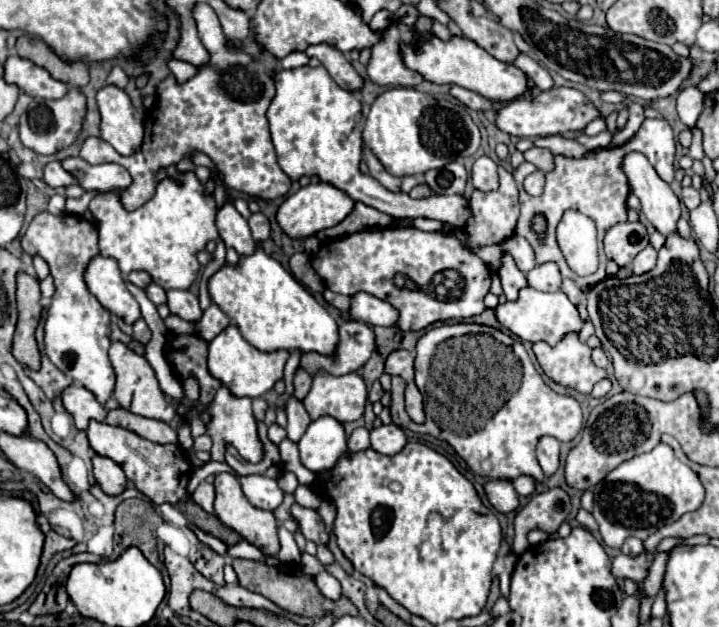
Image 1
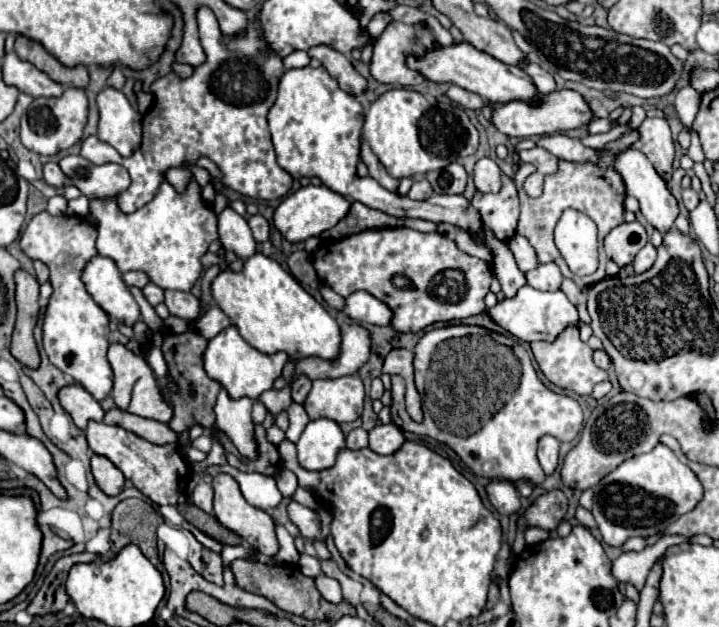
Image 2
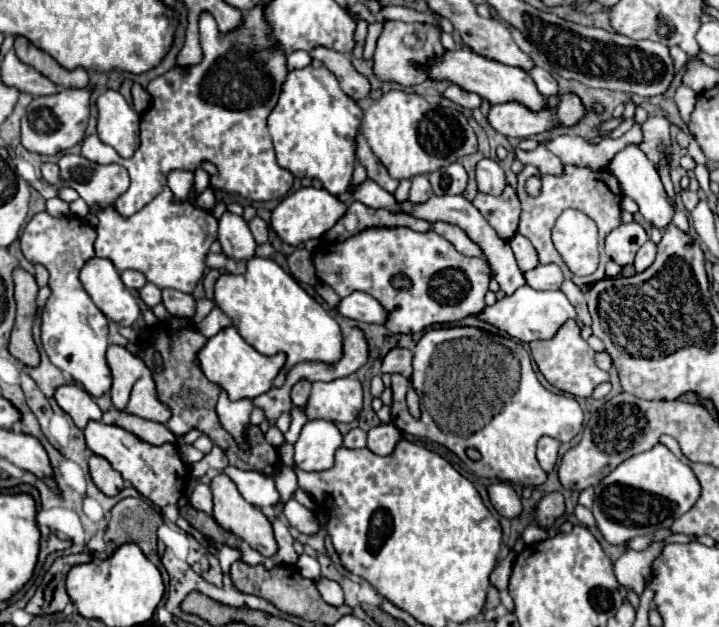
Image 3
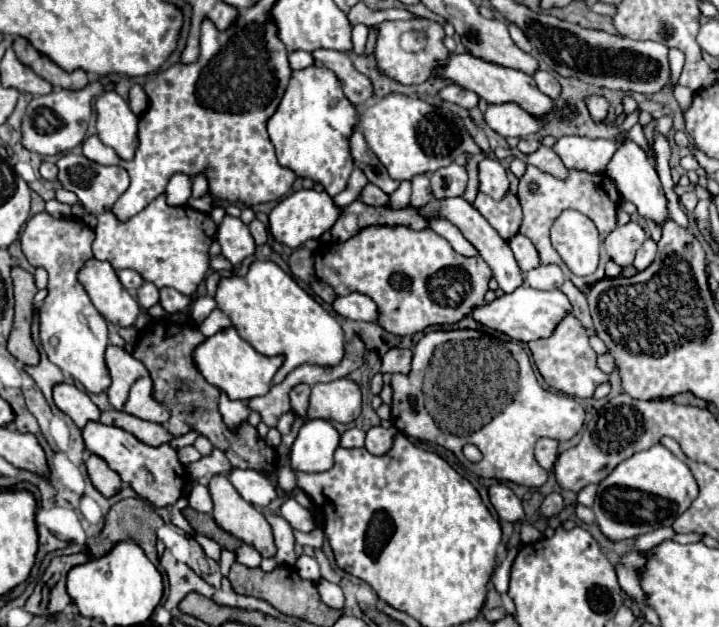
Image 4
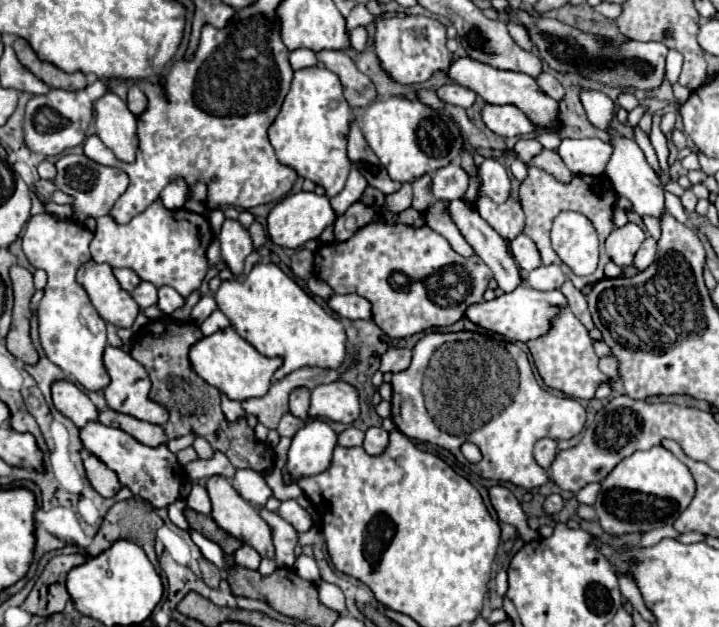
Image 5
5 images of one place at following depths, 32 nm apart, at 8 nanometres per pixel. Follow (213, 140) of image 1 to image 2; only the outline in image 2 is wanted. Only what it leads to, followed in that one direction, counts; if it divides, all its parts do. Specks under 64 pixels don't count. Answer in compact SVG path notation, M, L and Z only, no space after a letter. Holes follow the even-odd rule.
M200 6L196 12L200 42L208 60L196 66L194 74L186 80L170 72L152 84L156 106L144 114L142 146L136 152L130 157L122 157L98 136L88 136L82 142L82 158L94 165L114 162L130 172L130 190L118 196L120 210L124 212L134 212L150 202L170 166L194 164L198 156L208 156L220 168L226 188L254 200L282 198L292 186L290 174L278 166L266 122L268 108L276 100L278 80L284 72L282 58L266 48L256 18L250 22L246 36L224 38L212 14L208 6ZM220 40L224 50L218 50Z

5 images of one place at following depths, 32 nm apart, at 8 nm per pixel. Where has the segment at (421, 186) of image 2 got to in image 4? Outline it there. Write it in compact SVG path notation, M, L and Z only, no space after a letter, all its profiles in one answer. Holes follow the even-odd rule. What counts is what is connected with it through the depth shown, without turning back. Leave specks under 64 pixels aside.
M422 174L422 176L416 176L412 180L412 206L414 208L420 208L424 204L428 204L428 200L432 200L432 190L430 190L430 180L428 180L428 174Z

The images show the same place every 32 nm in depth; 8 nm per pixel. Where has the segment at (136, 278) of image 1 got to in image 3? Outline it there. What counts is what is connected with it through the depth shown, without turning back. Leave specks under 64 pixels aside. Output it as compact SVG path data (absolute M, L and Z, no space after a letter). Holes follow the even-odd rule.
M126 270L120 276L122 276L122 282L126 284L128 290L138 290L138 288L142 288L148 282L146 276L142 272L136 272L136 270Z

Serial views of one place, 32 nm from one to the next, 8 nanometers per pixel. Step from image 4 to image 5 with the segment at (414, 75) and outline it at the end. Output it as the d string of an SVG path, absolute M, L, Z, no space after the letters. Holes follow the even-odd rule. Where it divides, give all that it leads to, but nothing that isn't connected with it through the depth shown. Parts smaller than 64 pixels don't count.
M426 16L380 20L376 24L374 46L380 66L400 84L422 84L434 72L446 70L452 62L452 52L446 48L446 26Z

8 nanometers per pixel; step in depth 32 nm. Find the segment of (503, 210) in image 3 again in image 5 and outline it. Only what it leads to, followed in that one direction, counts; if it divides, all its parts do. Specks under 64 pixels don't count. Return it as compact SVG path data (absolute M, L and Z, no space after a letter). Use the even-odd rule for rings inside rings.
M480 194L478 200L474 202L476 210L480 212L482 218L486 218L486 222L504 238L504 240L514 240L524 226L524 212L518 200L514 200L512 196L502 202L496 204L492 202L492 198Z

